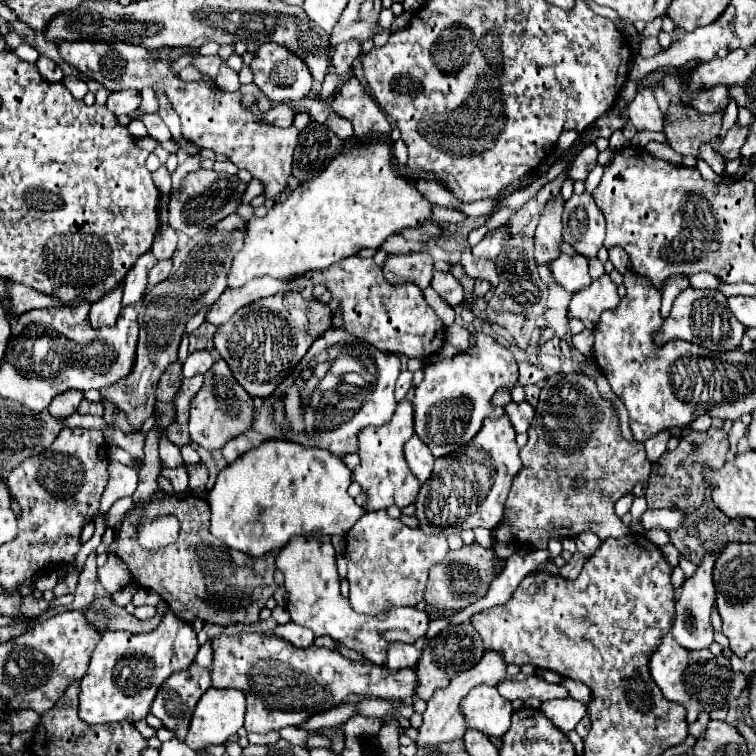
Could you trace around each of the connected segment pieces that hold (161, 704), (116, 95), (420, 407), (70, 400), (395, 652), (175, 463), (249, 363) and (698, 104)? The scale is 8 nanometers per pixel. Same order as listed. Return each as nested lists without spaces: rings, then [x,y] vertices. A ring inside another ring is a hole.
[[[193,663],[189,671],[171,675],[157,693],[151,713],[163,721],[163,727],[175,733],[177,741],[185,741],[193,711],[201,695],[211,687],[209,669]]]
[[[123,89],[113,91],[107,99],[107,109],[115,115],[129,115],[133,113],[141,103],[141,93],[135,89]]]
[[[475,335],[477,345],[465,355],[453,359],[441,359],[425,367],[425,379],[415,389],[413,419],[415,433],[429,445],[435,457],[453,453],[461,445],[469,443],[481,429],[487,417],[501,417],[505,411],[491,399],[499,387],[513,387],[517,383],[517,361],[511,351],[489,335]]]
[[[65,391],[65,395],[57,395],[53,403],[47,407],[47,411],[53,417],[69,417],[79,409],[79,403],[83,399],[81,391]]]
[[[395,643],[393,647],[389,647],[389,659],[387,659],[387,667],[389,671],[399,671],[399,669],[413,669],[415,663],[419,659],[419,651],[413,645],[405,645],[405,643]]]
[[[161,439],[161,443],[159,443],[159,453],[161,453],[161,461],[163,461],[165,467],[179,467],[179,465],[183,465],[181,451],[179,451],[179,447],[173,445],[171,441]]]
[[[299,291],[285,295],[263,297],[247,307],[241,307],[225,325],[215,331],[215,349],[233,371],[237,383],[249,391],[251,397],[269,397],[275,387],[289,375],[303,359],[307,349],[331,325],[333,311],[327,303],[317,299],[303,299]]]
[[[713,87],[713,91],[701,91],[697,99],[693,99],[693,107],[701,113],[721,113],[729,105],[729,89],[727,87]]]

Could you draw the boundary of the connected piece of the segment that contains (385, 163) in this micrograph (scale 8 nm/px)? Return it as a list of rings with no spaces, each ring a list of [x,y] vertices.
[[[387,137],[359,141],[359,145],[355,145],[349,153],[337,155],[321,175],[301,183],[283,203],[275,203],[265,217],[253,217],[247,221],[245,243],[233,257],[227,273],[227,285],[241,287],[245,281],[263,275],[291,283],[311,271],[323,271],[345,257],[357,255],[365,247],[379,249],[389,235],[399,233],[405,227],[415,227],[429,221],[431,207],[431,201],[425,199],[415,185],[409,185],[401,173],[397,173]]]

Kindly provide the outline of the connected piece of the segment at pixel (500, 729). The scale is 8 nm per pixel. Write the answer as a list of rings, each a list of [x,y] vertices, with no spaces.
[[[475,687],[465,701],[461,701],[461,713],[469,729],[477,729],[487,737],[503,737],[511,721],[511,701],[499,695],[497,687]]]

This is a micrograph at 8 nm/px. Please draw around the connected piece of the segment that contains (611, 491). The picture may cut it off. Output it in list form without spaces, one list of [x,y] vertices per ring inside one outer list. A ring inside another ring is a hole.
[[[557,373],[557,375],[549,377],[549,379],[545,381],[545,385],[541,387],[539,405],[535,407],[535,419],[533,419],[533,423],[531,423],[527,435],[529,435],[529,441],[527,441],[527,445],[521,449],[523,467],[521,467],[521,471],[515,475],[513,485],[511,485],[511,489],[509,489],[509,499],[507,499],[507,503],[505,503],[505,521],[509,521],[509,525],[511,525],[511,535],[513,535],[513,539],[515,539],[517,543],[531,545],[533,549],[545,549],[545,547],[547,547],[547,541],[549,541],[551,537],[555,537],[555,539],[575,537],[575,535],[579,535],[581,531],[587,531],[587,529],[591,529],[601,541],[605,541],[607,537],[615,537],[615,539],[619,539],[619,537],[625,537],[625,535],[631,533],[631,529],[629,529],[629,527],[615,515],[613,505],[615,505],[615,501],[621,499],[623,495],[631,493],[633,487],[635,487],[637,483],[649,479],[649,473],[651,473],[653,463],[647,459],[647,453],[645,453],[643,443],[623,439],[623,435],[621,435],[621,431],[619,431],[619,417],[617,417],[615,407],[611,405],[611,401],[607,401],[607,399],[599,393],[599,389],[597,389],[597,385],[595,385],[595,381],[593,381],[591,377],[587,377],[585,373],[569,373],[569,375],[565,375],[565,373]],[[579,473],[591,473],[591,481],[587,479],[581,487],[575,487],[575,479],[579,477]]]

